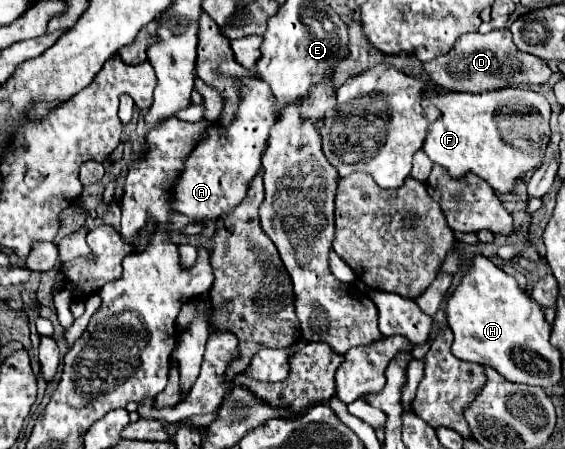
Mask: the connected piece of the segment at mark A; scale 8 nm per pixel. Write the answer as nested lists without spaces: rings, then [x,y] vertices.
[[[243,78],[241,104],[231,126],[227,130],[211,126],[205,138],[189,154],[187,166],[173,190],[175,212],[181,212],[191,220],[211,220],[219,218],[223,212],[231,212],[243,200],[247,184],[261,168],[261,156],[267,148],[267,132],[275,120],[277,116],[269,86],[259,78]]]

